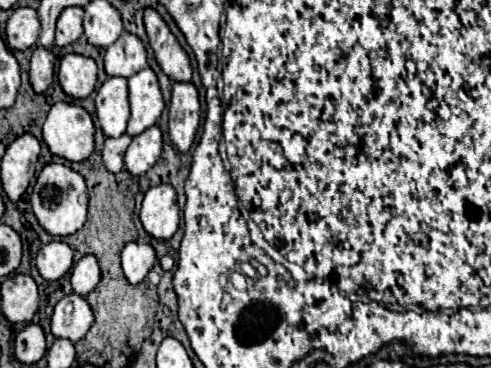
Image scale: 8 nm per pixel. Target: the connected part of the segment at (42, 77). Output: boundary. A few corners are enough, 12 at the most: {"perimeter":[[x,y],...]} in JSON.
{"perimeter":[[37,46],[29,78],[35,92],[45,92],[53,80],[55,56]]}

